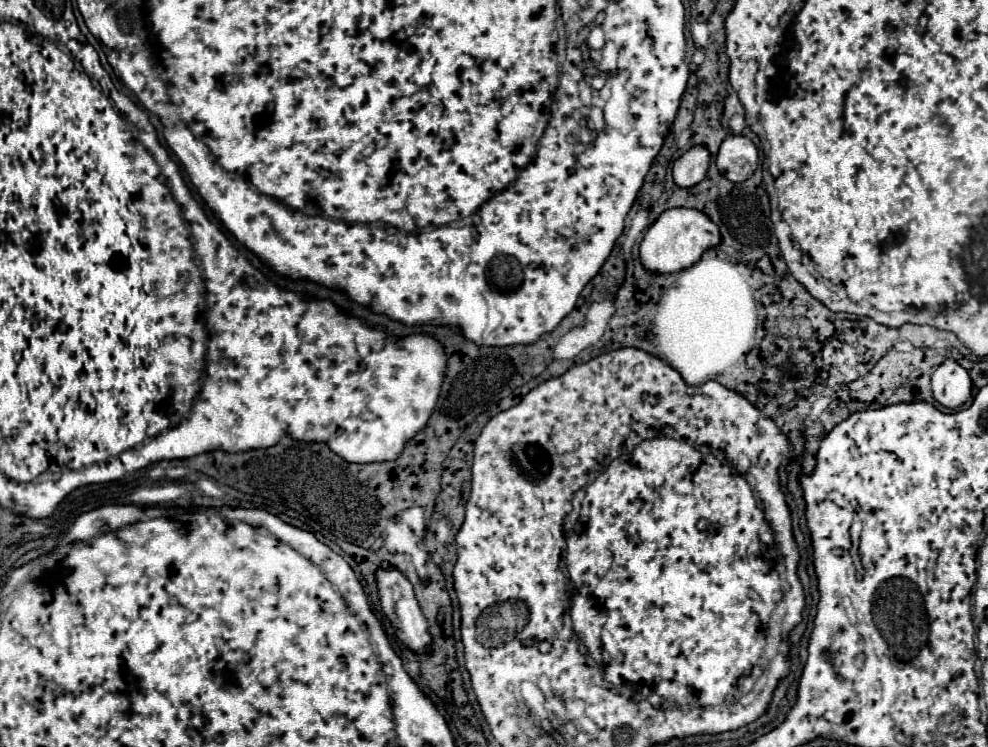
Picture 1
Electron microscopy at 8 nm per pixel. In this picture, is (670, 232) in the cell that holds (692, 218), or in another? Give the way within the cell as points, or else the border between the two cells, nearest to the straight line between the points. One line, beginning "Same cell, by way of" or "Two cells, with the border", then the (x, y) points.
Same cell, by way of (679, 219)

